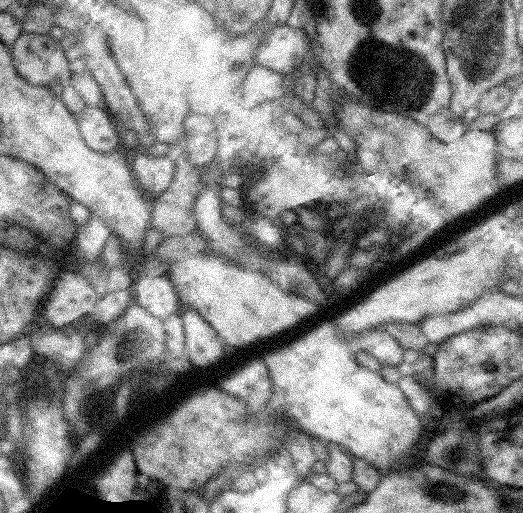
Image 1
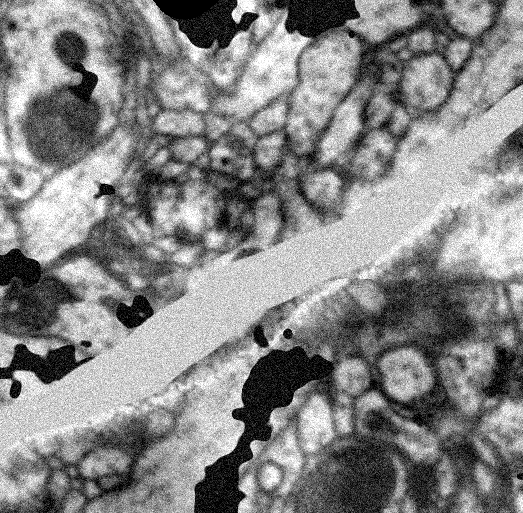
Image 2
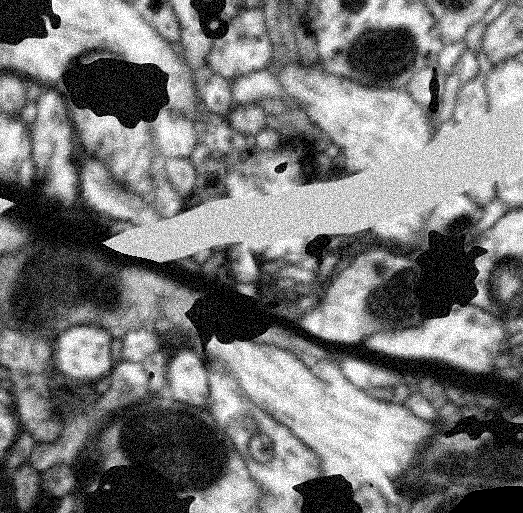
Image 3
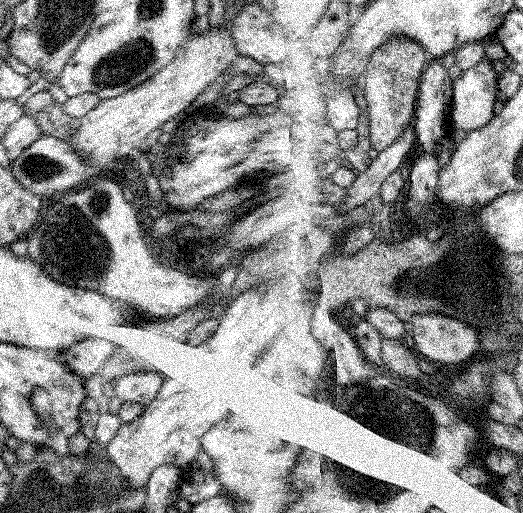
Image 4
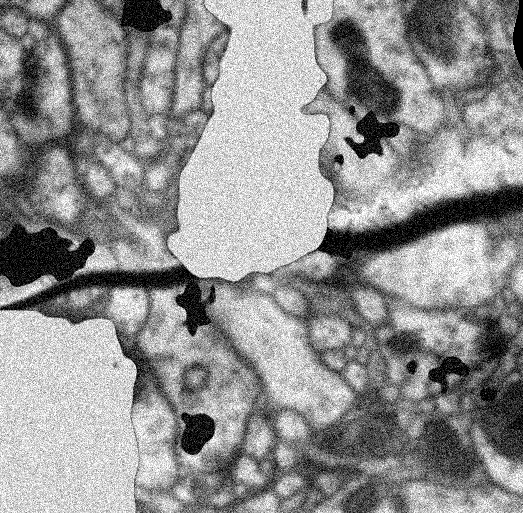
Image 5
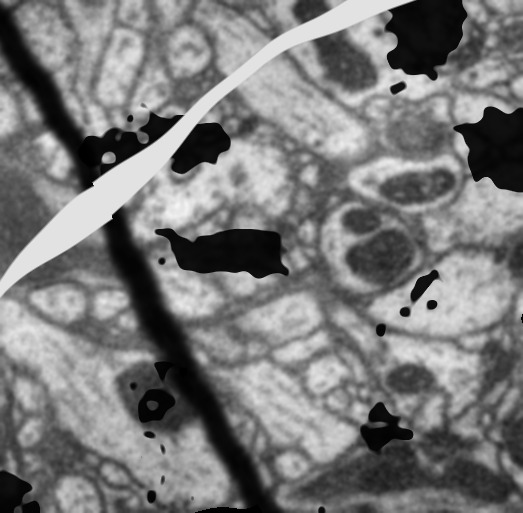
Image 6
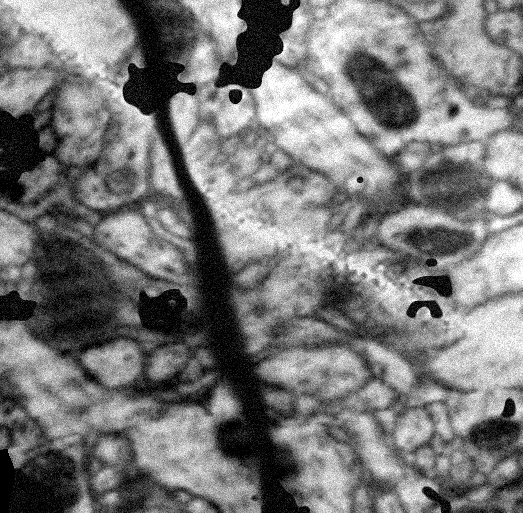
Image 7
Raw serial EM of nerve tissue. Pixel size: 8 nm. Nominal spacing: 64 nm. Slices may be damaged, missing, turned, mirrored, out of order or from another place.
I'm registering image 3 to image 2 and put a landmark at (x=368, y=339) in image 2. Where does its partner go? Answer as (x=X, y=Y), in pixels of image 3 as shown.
(x=120, y=310)

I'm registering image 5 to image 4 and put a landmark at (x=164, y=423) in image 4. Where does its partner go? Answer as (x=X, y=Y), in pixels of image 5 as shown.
(x=297, y=370)

